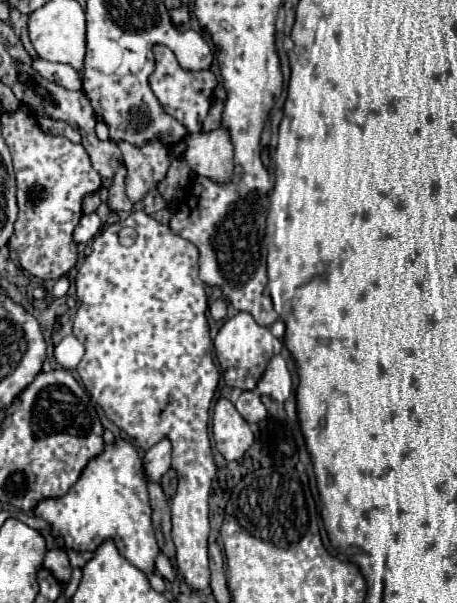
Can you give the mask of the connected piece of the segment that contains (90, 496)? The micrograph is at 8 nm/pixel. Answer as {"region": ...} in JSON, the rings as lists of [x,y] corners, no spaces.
{"region":[[[116,437],[114,443],[106,443],[102,453],[92,457],[88,465],[84,467],[80,479],[70,487],[70,491],[62,497],[50,497],[42,499],[34,507],[36,517],[44,517],[52,525],[54,537],[64,537],[66,549],[74,551],[94,551],[102,541],[114,539],[120,553],[138,569],[144,573],[154,571],[154,559],[158,555],[158,543],[154,539],[154,527],[152,527],[152,509],[148,503],[148,491],[146,491],[146,479],[142,475],[142,461],[136,455],[136,449],[130,441],[124,441],[122,437]]]}

